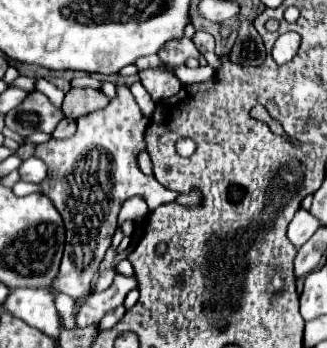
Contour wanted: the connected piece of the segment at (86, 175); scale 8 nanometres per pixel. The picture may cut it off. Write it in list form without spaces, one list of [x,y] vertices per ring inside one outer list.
[[[117,85],[117,97],[107,107],[79,117],[77,131],[71,137],[35,145],[35,157],[47,165],[49,173],[41,183],[41,193],[53,201],[66,229],[61,271],[53,285],[73,299],[91,289],[97,267],[111,245],[117,229],[117,213],[125,199],[139,195],[149,201],[149,209],[155,209],[181,195],[161,187],[155,177],[145,177],[137,167],[137,153],[145,149],[143,133],[147,123],[129,87]]]

